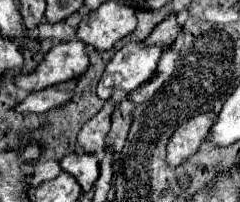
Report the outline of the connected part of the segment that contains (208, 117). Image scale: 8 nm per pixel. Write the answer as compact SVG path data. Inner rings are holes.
M206 112L200 116L194 116L186 120L178 130L172 134L168 142L168 156L166 162L170 168L178 168L186 158L194 156L200 148L200 144L206 140L210 126L216 122L214 112Z

